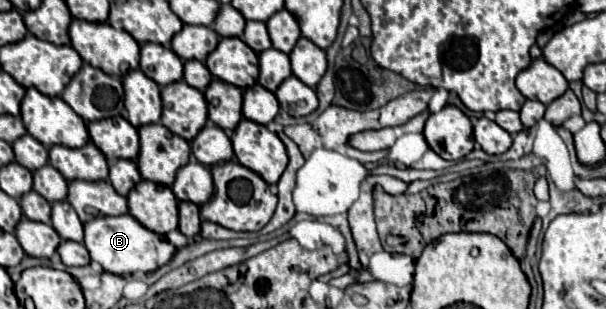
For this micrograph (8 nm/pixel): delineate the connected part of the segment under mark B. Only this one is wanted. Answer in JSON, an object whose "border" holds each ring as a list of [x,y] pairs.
{"border":[[[98,216],[84,224],[84,246],[90,252],[90,258],[98,262],[106,272],[124,276],[134,272],[154,272],[158,266],[164,266],[172,260],[176,248],[160,234],[146,230],[134,216]]]}

